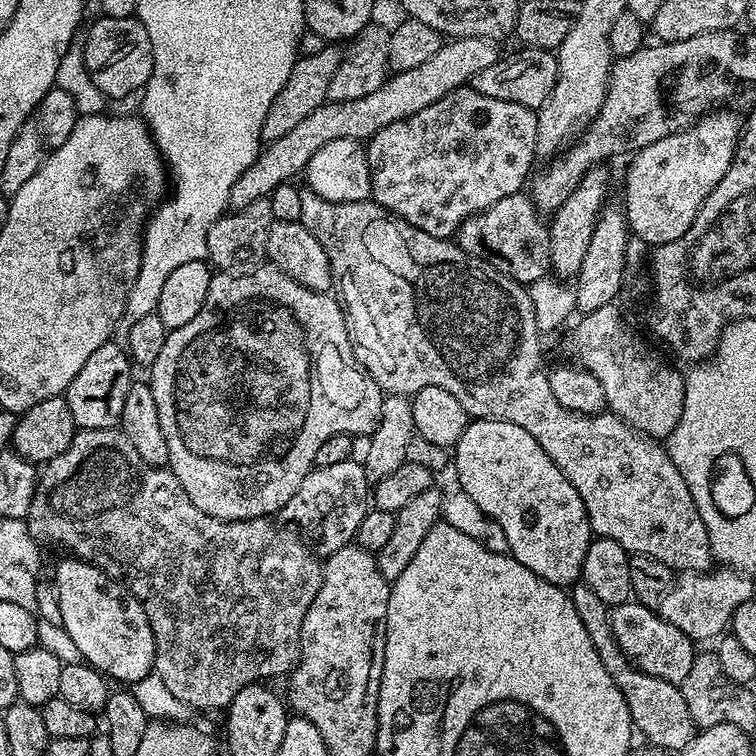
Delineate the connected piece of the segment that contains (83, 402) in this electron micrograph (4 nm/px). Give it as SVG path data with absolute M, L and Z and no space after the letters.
M109 342L98 346L82 370L74 374L74 382L70 382L66 393L66 399L70 406L70 414L74 414L74 422L77 429L102 430L103 428L115 428L122 418L122 406L126 403L126 393L134 383L134 365L129 353L116 342Z

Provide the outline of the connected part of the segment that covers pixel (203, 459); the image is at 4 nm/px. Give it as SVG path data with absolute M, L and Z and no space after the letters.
M268 262L250 272L239 274L217 271L210 282L202 310L198 310L198 314L194 314L186 326L169 331L162 351L152 363L150 375L154 402L158 405L158 419L162 422L162 434L166 434L166 447L170 450L167 467L171 468L178 482L182 482L182 490L190 494L190 502L194 502L198 510L219 520L259 520L279 513L280 508L294 498L298 486L302 486L302 478L312 472L322 442L335 436L367 437L382 418L382 402L385 398L385 393L380 391L374 378L370 378L370 374L356 363L356 352L344 325L344 310L339 299L328 292L315 292L294 282L294 278Z

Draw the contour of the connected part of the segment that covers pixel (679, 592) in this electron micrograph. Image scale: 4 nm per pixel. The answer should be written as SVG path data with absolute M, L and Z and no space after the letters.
M716 566L706 572L682 572L673 579L670 590L666 590L666 598L662 598L658 611L661 618L670 622L670 626L678 626L678 630L682 630L682 634L689 636L693 642L715 641L729 627L732 611L742 602L753 599L752 588L754 582L749 576L727 566Z

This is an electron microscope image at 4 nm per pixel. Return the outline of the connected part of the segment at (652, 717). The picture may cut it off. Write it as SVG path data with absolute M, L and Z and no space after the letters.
M583 582L571 585L570 595L574 610L578 610L578 618L582 618L582 626L586 626L586 634L590 634L590 642L594 642L594 650L598 650L598 658L602 658L602 666L606 666L606 674L615 676L618 690L622 690L622 698L626 698L633 729L639 735L641 732L651 747L665 748L670 754L683 753L684 747L695 738L698 729L694 718L690 718L690 708L686 706L686 698L682 698L680 685L654 678L635 666L627 666L619 672L616 669L618 649L612 633L609 605L604 604L602 598L598 598L598 594L594 594L594 590L590 590L590 586Z

